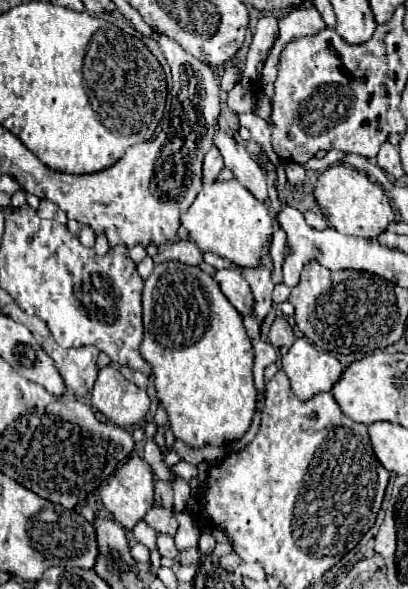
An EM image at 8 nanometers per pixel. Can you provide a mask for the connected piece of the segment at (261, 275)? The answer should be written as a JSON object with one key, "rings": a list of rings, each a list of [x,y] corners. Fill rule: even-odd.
{"rings":[[[259,264],[255,268],[239,268],[239,270],[253,290],[253,296],[255,296],[253,314],[261,324],[263,318],[267,316],[267,312],[271,310],[271,292],[273,292],[273,286],[275,286],[273,280],[271,280],[271,270],[263,264]]]}

